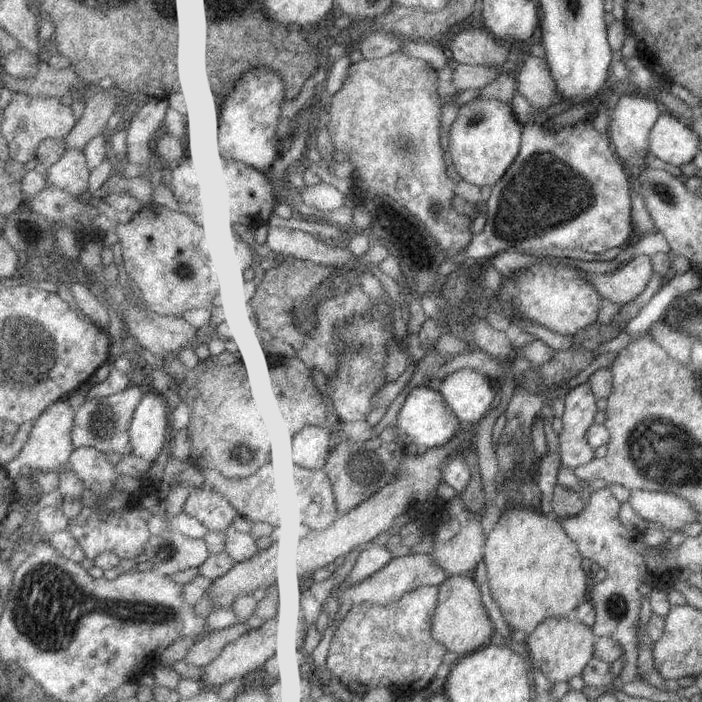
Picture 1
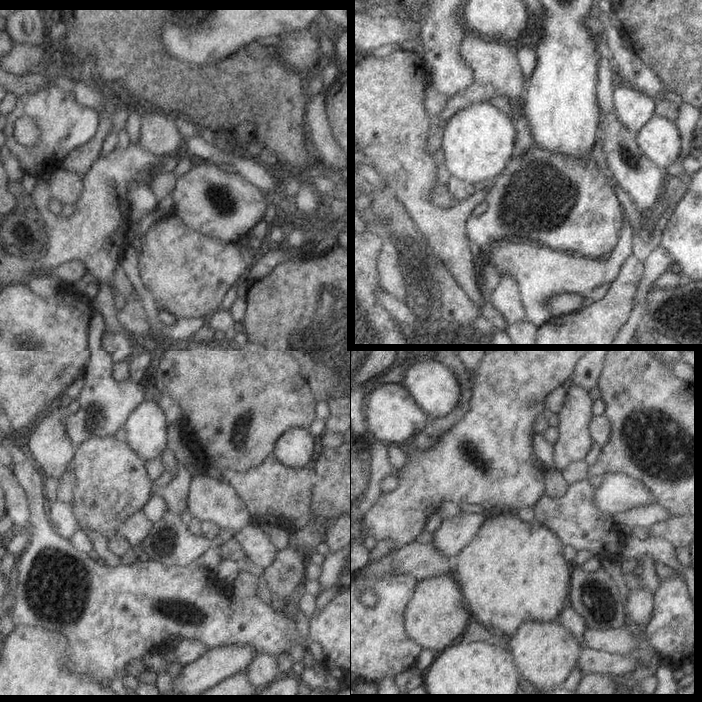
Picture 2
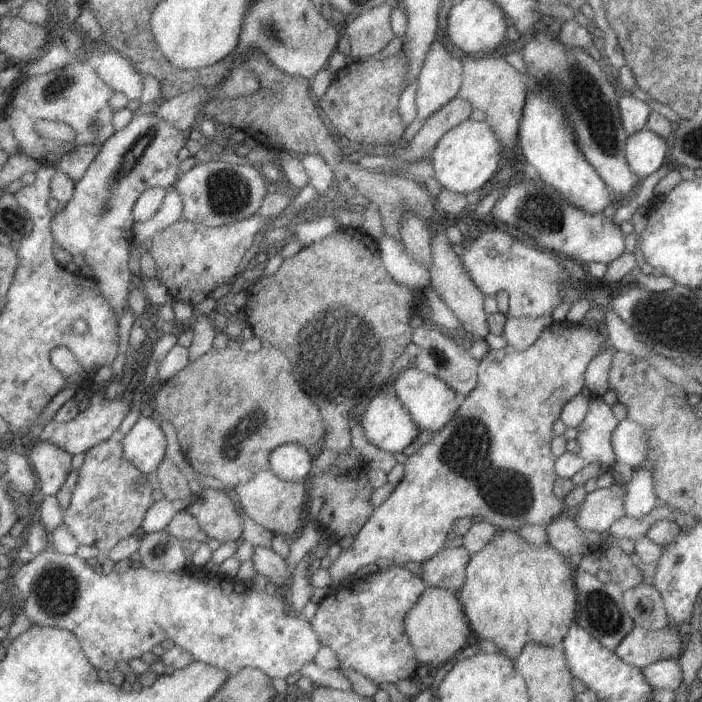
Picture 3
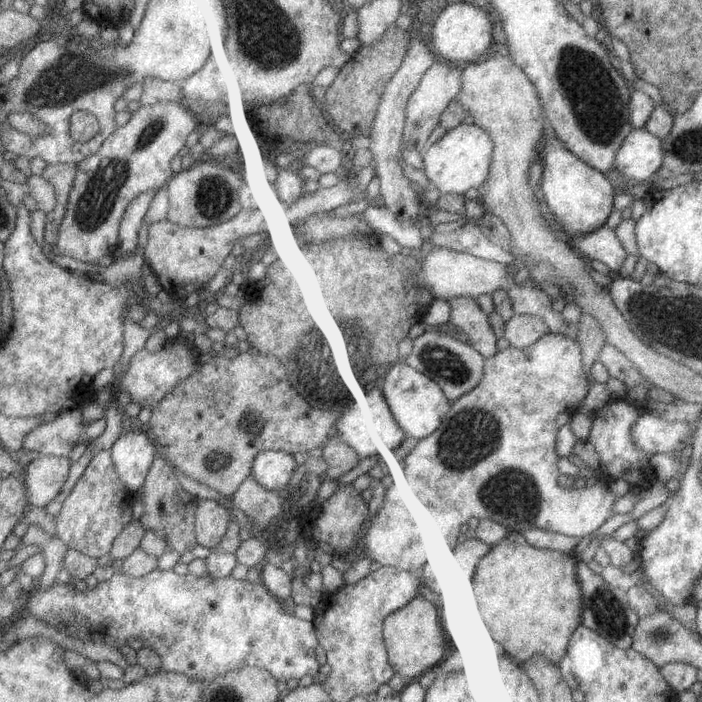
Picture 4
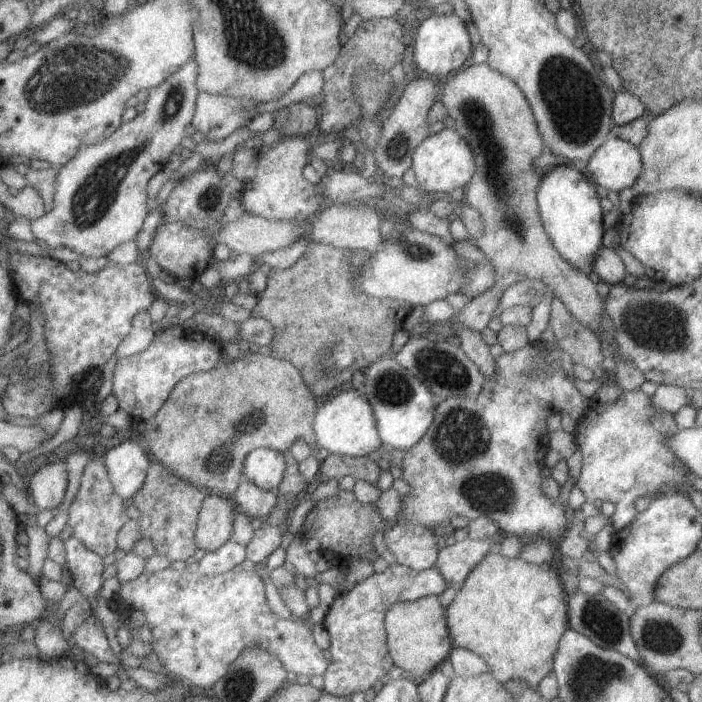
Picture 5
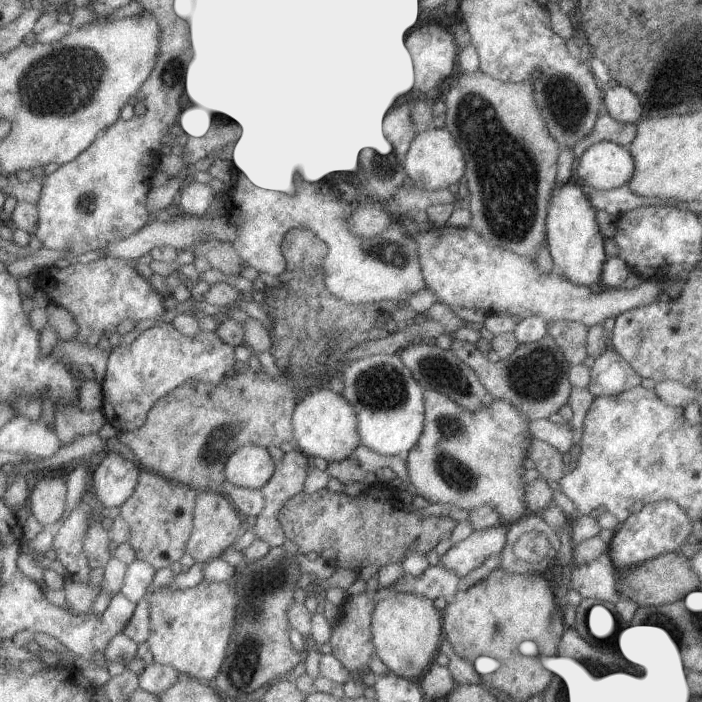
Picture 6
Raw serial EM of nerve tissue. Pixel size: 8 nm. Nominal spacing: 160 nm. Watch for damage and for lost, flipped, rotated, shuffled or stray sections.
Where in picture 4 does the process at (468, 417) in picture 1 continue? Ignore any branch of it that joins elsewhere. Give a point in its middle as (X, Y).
(417, 404)

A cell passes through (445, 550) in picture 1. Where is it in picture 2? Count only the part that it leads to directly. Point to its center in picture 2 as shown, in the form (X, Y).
(454, 533)

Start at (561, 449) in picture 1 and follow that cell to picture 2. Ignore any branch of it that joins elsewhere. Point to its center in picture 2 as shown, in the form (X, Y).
(573, 444)

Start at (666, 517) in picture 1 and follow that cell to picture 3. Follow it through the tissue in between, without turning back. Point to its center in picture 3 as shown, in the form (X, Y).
(601, 508)

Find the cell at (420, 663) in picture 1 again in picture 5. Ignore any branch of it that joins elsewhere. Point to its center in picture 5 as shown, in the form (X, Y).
(357, 621)

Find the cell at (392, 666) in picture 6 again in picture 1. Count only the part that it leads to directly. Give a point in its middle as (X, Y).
(460, 623)

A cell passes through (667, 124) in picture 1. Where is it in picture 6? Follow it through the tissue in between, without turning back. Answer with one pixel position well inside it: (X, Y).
(605, 167)

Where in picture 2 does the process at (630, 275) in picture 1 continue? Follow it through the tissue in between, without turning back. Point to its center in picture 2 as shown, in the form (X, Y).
(541, 273)

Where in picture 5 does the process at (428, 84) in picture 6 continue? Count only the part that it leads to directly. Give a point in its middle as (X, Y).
(441, 45)

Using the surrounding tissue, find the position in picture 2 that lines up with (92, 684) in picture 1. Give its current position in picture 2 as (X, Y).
(105, 675)

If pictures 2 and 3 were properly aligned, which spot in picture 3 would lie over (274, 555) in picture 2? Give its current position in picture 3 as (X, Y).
(275, 562)

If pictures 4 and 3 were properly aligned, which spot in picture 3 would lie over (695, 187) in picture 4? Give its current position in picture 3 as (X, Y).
(687, 190)

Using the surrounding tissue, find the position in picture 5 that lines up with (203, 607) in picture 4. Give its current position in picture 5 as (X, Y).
(210, 604)

